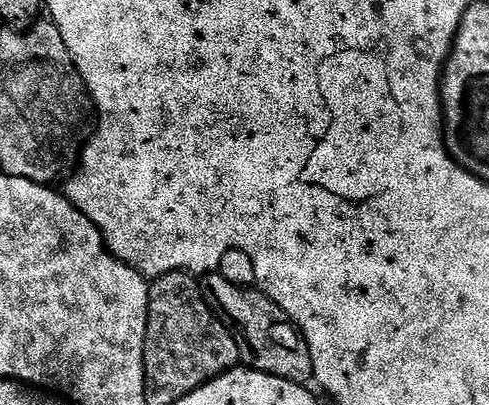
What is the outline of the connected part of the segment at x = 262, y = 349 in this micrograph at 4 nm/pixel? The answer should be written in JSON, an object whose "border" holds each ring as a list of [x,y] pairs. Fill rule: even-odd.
{"border":[[[216,272],[204,275],[199,285],[207,308],[231,332],[246,367],[302,384],[313,378],[313,361],[300,330],[260,288],[236,286]]]}

